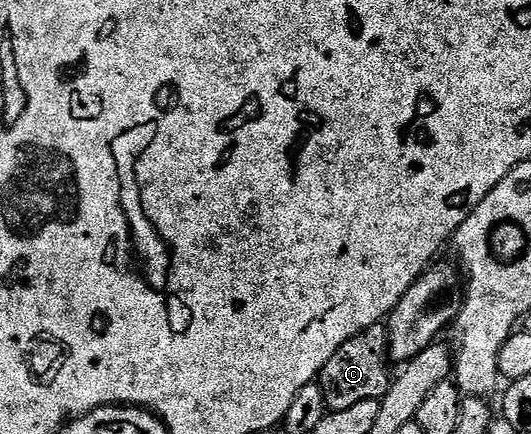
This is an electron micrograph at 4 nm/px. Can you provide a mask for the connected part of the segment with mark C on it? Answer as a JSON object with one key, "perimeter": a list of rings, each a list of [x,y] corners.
{"perimeter":[[[384,323],[371,326],[355,338],[343,342],[335,354],[331,354],[331,362],[323,366],[319,383],[323,390],[323,398],[328,411],[347,410],[347,406],[356,406],[364,400],[382,400],[391,383],[391,361],[389,359],[389,330]]]}

